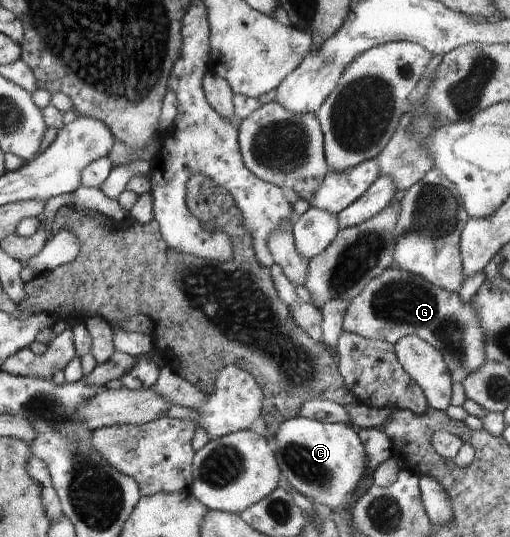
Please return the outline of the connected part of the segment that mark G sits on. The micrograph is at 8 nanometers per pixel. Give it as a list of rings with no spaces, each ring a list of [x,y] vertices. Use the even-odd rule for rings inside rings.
[[[397,267],[386,269],[363,289],[360,295],[347,302],[342,322],[345,332],[356,334],[370,340],[380,340],[394,345],[404,336],[414,334],[432,347],[435,347],[446,359],[452,382],[463,382],[467,375],[478,371],[487,361],[484,355],[484,338],[478,314],[471,303],[463,304],[457,292],[440,289],[428,283],[420,276],[400,271]]]

